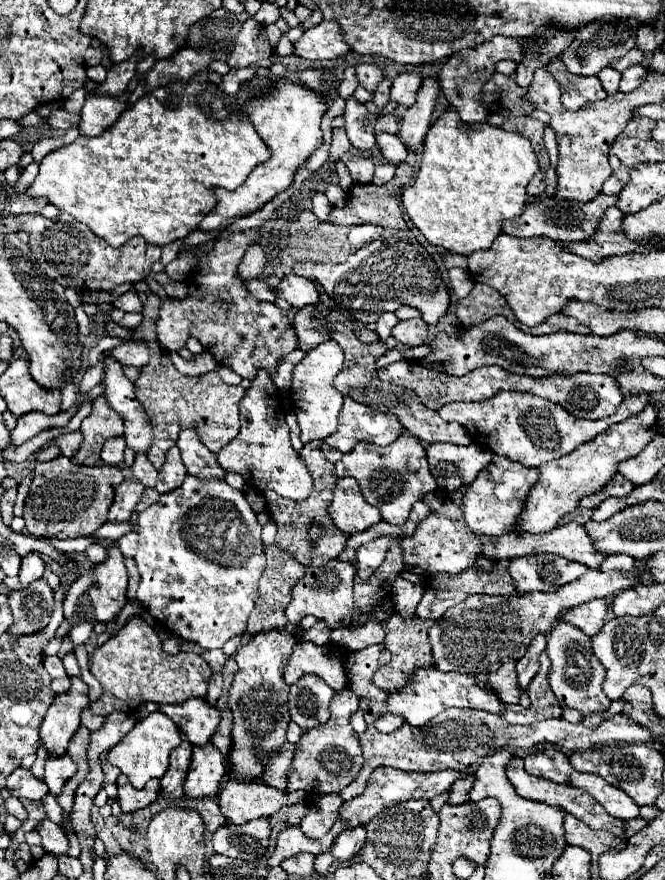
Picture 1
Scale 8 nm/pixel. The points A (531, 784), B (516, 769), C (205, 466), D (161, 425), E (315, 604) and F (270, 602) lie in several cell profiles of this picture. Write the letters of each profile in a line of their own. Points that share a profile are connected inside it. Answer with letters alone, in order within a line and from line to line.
A B
C
D
E
F

